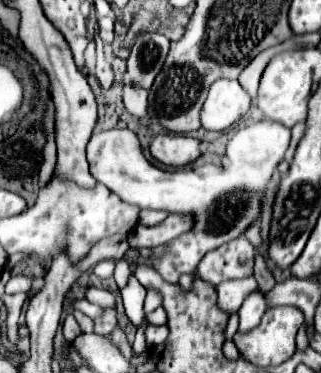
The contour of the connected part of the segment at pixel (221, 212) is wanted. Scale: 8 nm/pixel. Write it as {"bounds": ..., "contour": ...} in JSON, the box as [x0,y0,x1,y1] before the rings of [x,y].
{"bounds":[86,120,290,284],"contour":[[[260,120],[246,128],[238,128],[234,144],[236,156],[228,146],[228,162],[220,166],[204,164],[202,168],[162,170],[140,154],[136,134],[126,128],[92,134],[88,142],[86,154],[90,174],[120,196],[120,200],[138,206],[140,210],[164,210],[168,214],[192,216],[192,228],[170,240],[162,256],[154,262],[154,270],[170,284],[176,284],[180,274],[194,274],[200,258],[204,258],[206,252],[244,236],[244,232],[260,220],[264,194],[276,166],[284,160],[290,144],[290,130],[280,122]]]}

